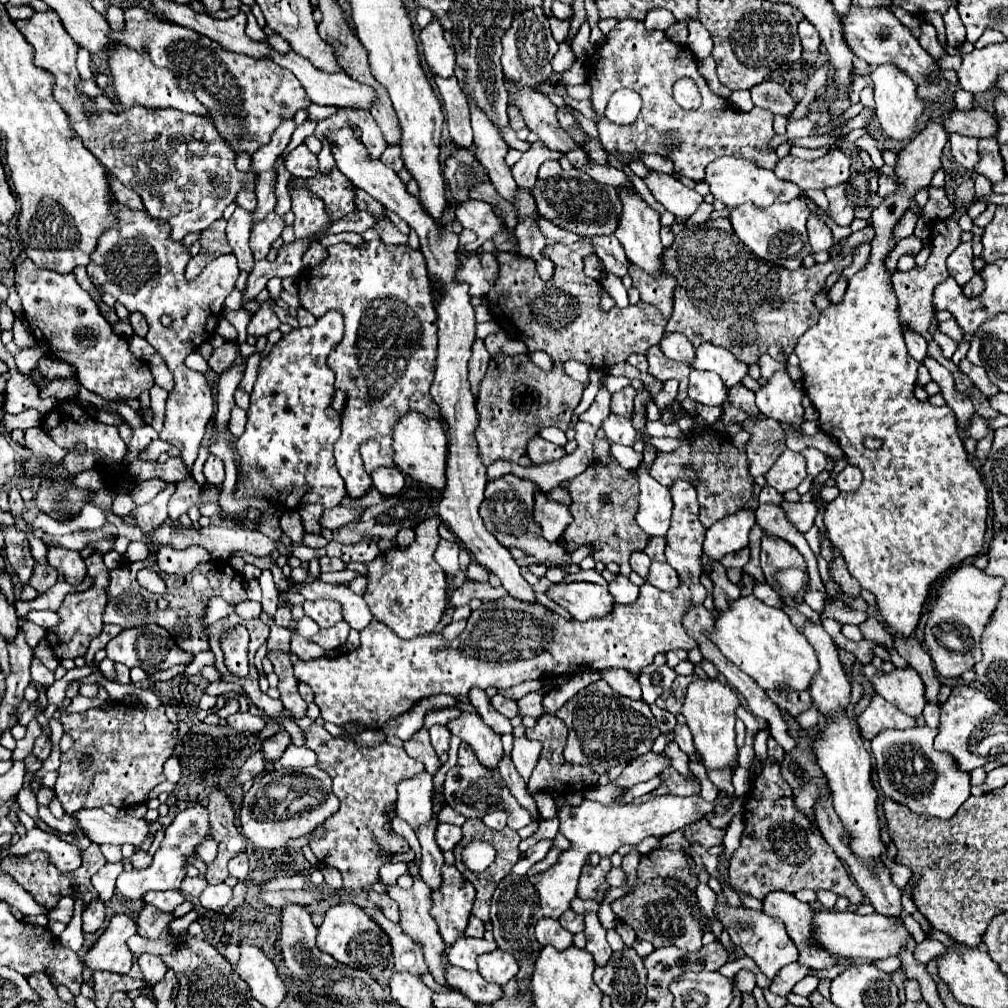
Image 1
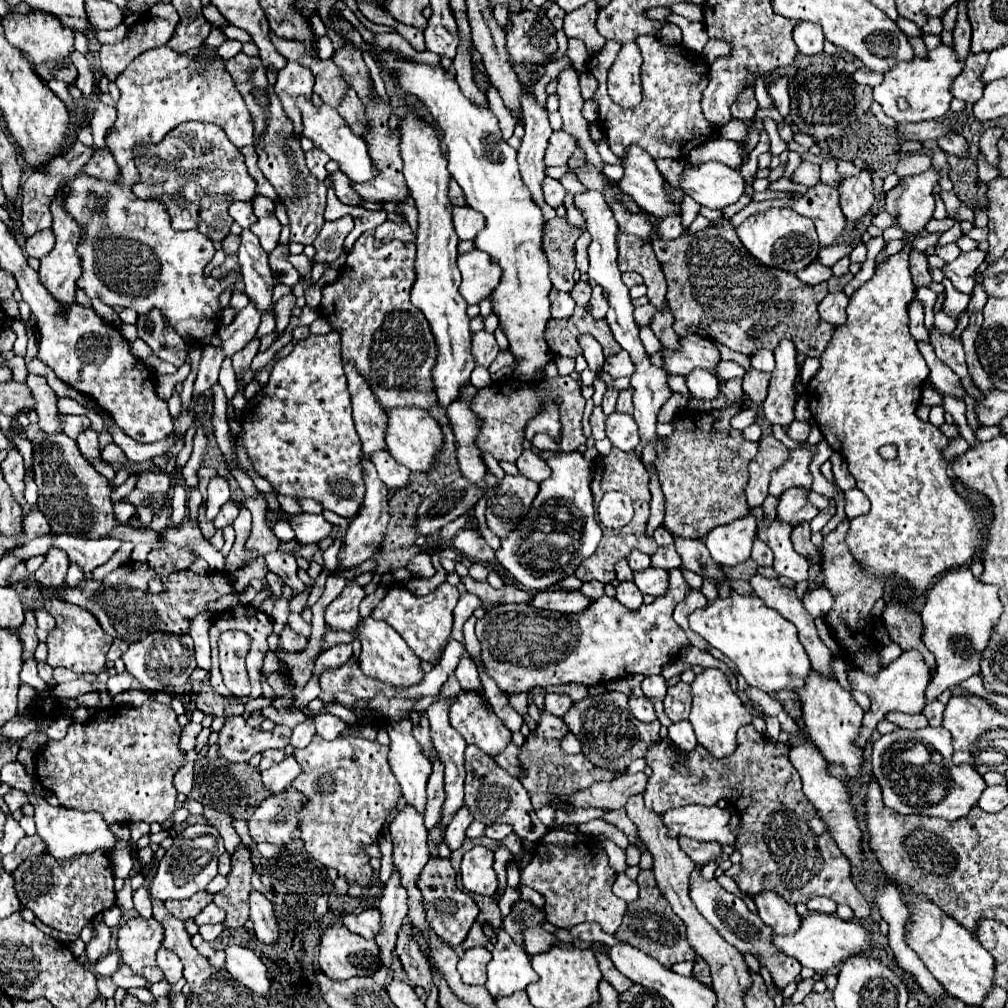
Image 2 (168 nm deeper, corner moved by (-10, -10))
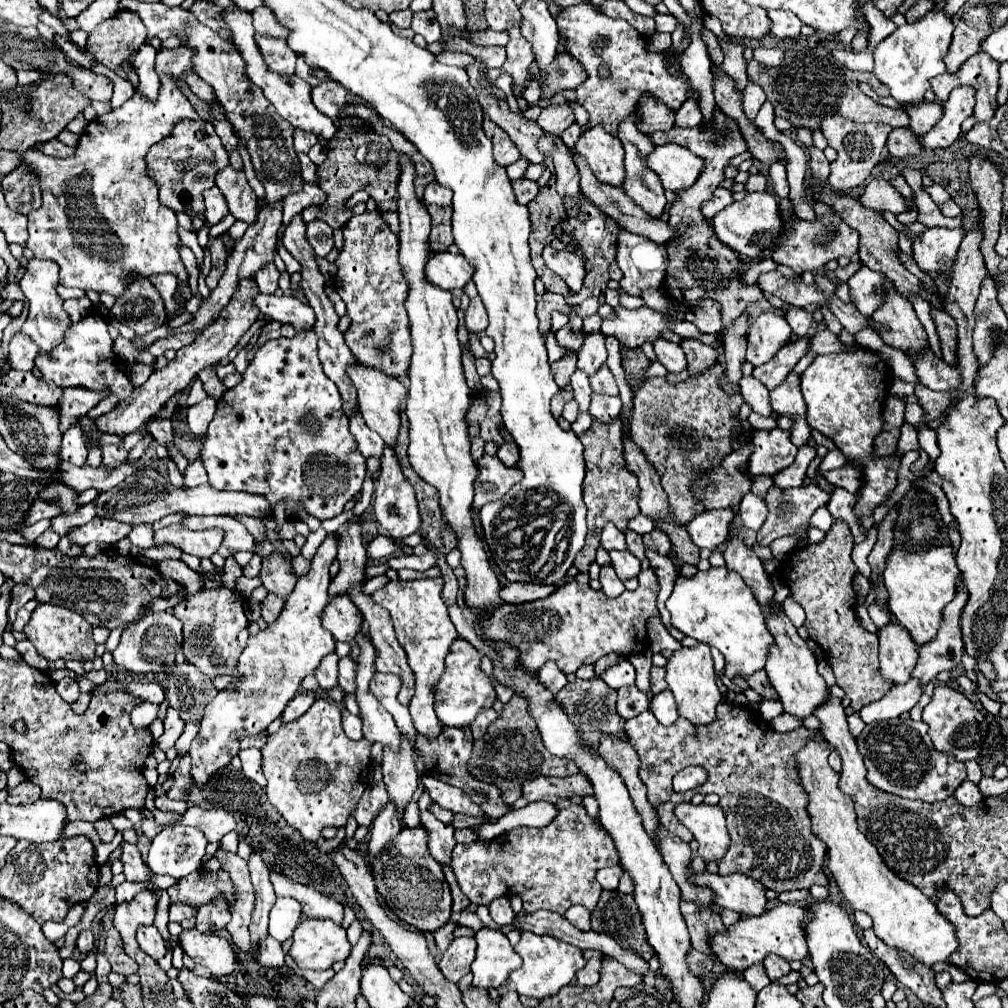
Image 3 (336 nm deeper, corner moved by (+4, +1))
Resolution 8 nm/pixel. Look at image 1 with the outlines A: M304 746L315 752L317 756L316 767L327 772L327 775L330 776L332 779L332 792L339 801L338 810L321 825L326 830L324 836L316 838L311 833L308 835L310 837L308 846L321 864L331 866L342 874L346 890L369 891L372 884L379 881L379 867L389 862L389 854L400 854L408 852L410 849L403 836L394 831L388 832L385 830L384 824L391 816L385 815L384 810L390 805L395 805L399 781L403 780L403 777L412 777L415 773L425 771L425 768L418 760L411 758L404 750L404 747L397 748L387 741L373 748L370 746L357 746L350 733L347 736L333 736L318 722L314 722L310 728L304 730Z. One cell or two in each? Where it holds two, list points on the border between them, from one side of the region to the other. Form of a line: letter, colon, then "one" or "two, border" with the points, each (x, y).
A: one

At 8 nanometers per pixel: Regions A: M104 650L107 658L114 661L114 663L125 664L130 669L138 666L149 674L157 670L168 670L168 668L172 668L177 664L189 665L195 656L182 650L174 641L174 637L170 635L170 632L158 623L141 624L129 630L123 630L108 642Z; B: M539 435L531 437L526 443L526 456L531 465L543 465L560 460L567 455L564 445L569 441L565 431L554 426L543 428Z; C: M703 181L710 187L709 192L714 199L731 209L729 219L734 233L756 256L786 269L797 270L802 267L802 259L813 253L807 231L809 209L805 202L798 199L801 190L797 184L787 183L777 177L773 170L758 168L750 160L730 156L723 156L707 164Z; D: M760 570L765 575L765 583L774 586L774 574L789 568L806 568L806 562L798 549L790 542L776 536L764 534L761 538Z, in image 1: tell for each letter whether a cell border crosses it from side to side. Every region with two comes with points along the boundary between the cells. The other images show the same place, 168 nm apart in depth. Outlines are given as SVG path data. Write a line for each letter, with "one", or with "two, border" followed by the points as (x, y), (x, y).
A: one
B: two, border (538, 435), (551, 441), (563, 447)
C: two, border (797, 199), (775, 202), (764, 207), (758, 207), (753, 203), (746, 202), (731, 209)
D: one

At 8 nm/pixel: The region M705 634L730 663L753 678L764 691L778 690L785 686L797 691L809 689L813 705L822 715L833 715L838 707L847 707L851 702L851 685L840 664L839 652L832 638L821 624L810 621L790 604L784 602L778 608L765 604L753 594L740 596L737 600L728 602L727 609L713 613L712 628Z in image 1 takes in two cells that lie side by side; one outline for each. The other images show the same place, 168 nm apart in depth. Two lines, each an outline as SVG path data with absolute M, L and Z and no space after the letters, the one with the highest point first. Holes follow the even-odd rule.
M756 595L740 596L737 600L728 602L727 609L716 610L713 613L713 625L705 632L707 639L718 647L719 652L726 656L730 663L738 666L746 675L764 691L778 690L788 686L791 690L807 690L810 681L819 670L818 657L812 645L802 633L797 632L792 621L781 608L765 604Z
M784 602L783 605L781 605L781 610L790 618L794 627L797 628L797 632L802 633L806 640L808 640L808 643L810 643L812 648L816 651L819 670L814 674L809 687L813 705L817 707L817 710L819 710L822 715L833 715L833 712L838 707L847 707L851 702L851 685L840 664L839 652L836 646L834 646L835 644L832 638L830 638L830 635L824 630L821 624L815 624L810 621L804 614L800 614L794 606L790 606L790 604Z

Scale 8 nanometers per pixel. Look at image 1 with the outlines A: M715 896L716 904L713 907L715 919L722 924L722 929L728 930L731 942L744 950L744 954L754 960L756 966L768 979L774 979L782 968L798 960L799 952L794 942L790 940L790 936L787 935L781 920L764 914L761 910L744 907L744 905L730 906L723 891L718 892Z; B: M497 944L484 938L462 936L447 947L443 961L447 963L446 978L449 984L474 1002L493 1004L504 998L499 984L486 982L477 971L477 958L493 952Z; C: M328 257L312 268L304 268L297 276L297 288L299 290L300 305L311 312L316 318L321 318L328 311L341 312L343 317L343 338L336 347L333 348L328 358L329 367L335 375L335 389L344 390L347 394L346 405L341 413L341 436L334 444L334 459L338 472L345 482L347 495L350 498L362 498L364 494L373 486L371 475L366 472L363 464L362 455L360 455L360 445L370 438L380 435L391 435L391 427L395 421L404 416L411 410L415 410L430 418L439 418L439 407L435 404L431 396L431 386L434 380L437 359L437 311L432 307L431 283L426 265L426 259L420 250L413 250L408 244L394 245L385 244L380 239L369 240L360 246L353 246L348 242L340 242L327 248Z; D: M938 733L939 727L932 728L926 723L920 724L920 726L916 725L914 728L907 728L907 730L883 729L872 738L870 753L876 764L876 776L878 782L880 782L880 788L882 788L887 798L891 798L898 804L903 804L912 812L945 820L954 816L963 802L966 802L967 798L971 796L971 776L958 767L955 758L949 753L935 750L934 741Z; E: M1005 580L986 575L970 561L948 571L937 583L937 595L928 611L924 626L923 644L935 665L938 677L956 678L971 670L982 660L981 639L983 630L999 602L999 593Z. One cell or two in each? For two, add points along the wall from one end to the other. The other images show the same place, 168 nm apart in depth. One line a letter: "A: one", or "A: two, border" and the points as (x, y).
A: one
B: two, border (447, 955), (446, 959), (452, 965), (476, 971)
C: one
D: one
E: one

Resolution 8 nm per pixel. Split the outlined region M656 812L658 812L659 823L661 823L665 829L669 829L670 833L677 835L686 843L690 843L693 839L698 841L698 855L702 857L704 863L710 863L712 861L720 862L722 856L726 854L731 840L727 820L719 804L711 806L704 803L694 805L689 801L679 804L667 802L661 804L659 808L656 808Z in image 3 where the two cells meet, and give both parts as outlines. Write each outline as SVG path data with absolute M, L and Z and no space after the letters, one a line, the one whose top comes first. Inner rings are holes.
M682 802L675 804L674 813L679 823L688 828L688 831L694 836L694 840L699 844L699 856L702 857L704 863L720 862L722 856L726 854L728 846L730 846L730 834L728 832L727 820L724 811L718 805L706 805L700 803L694 805L691 802Z
M671 802L663 803L659 808L656 808L659 823L661 823L665 829L669 829L670 833L673 835L677 835L680 839L684 840L684 842L690 843L694 839L694 836L692 836L686 826L679 823L679 820L674 813L674 809L675 804Z

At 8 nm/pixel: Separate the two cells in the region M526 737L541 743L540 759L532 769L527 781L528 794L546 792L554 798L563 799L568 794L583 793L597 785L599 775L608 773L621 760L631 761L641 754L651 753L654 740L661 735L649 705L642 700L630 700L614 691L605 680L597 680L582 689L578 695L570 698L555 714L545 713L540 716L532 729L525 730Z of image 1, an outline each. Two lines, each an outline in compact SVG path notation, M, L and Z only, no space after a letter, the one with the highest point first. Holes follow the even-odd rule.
M603 679L570 698L555 716L562 719L568 729L565 760L587 766L598 775L608 773L624 758L631 761L641 754L651 753L654 740L661 735L656 717L646 702L626 699Z
M545 713L538 718L532 729L525 731L526 737L539 740L539 743L541 743L540 759L537 760L535 768L531 771L529 781L527 781L528 794L546 792L546 794L553 794L556 799L563 799L568 794L583 793L588 788L597 785L599 775L596 772L593 772L587 766L565 760L563 753L567 744L568 729L562 719L555 714Z

